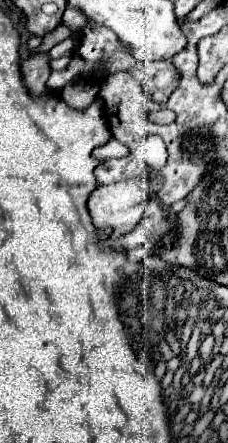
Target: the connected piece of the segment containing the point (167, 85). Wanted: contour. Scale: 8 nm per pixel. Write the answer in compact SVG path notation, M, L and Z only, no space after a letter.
M169 60L157 62L157 70L153 72L153 76L143 78L143 88L147 98L155 102L161 102L161 98L169 98L171 92L175 90L177 80L179 80L179 74Z

